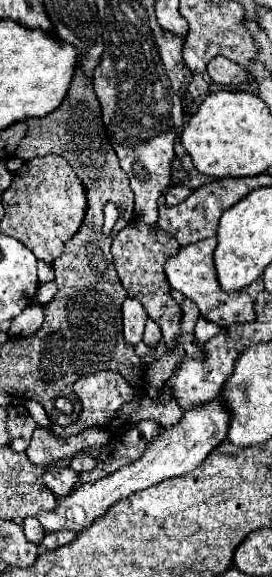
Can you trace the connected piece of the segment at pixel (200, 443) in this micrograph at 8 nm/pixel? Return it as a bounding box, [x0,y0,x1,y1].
[37,397,229,533]

